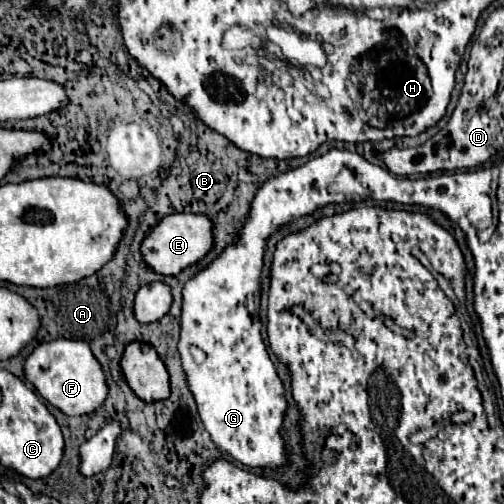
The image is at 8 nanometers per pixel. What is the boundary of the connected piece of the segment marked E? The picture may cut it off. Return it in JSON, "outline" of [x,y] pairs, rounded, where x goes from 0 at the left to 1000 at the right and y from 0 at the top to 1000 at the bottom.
{"outline":[[[359,421],[359,425],[335,425],[319,433],[280,480],[276,496],[284,508],[284,524],[312,544],[355,544],[363,532],[387,524],[419,496],[423,484],[419,452],[423,452],[419,437],[399,425]]]}

